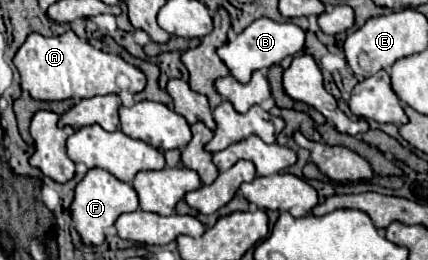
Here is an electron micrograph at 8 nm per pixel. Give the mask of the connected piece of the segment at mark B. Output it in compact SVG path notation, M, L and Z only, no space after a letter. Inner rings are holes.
M260 17L254 23L250 23L240 35L236 35L226 45L222 45L218 49L218 57L224 61L224 65L240 83L248 83L256 69L278 65L284 57L298 53L302 47L304 47L304 31L298 25L276 23L268 17Z

